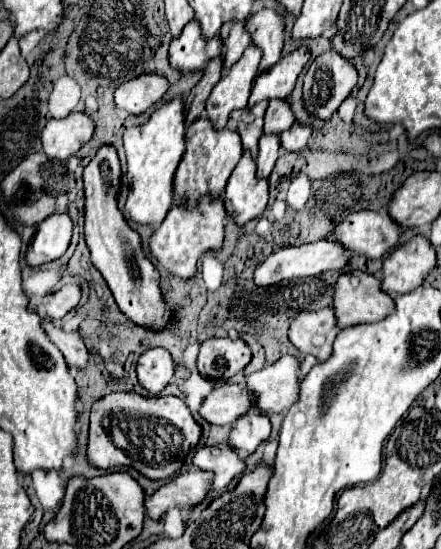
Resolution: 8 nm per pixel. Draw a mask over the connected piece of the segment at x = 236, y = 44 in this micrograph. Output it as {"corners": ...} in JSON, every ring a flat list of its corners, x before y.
{"corners":[[245,20,243,22,227,22,221,28,221,38,225,42,225,68,235,64,245,48,251,44,251,36,245,30]]}

